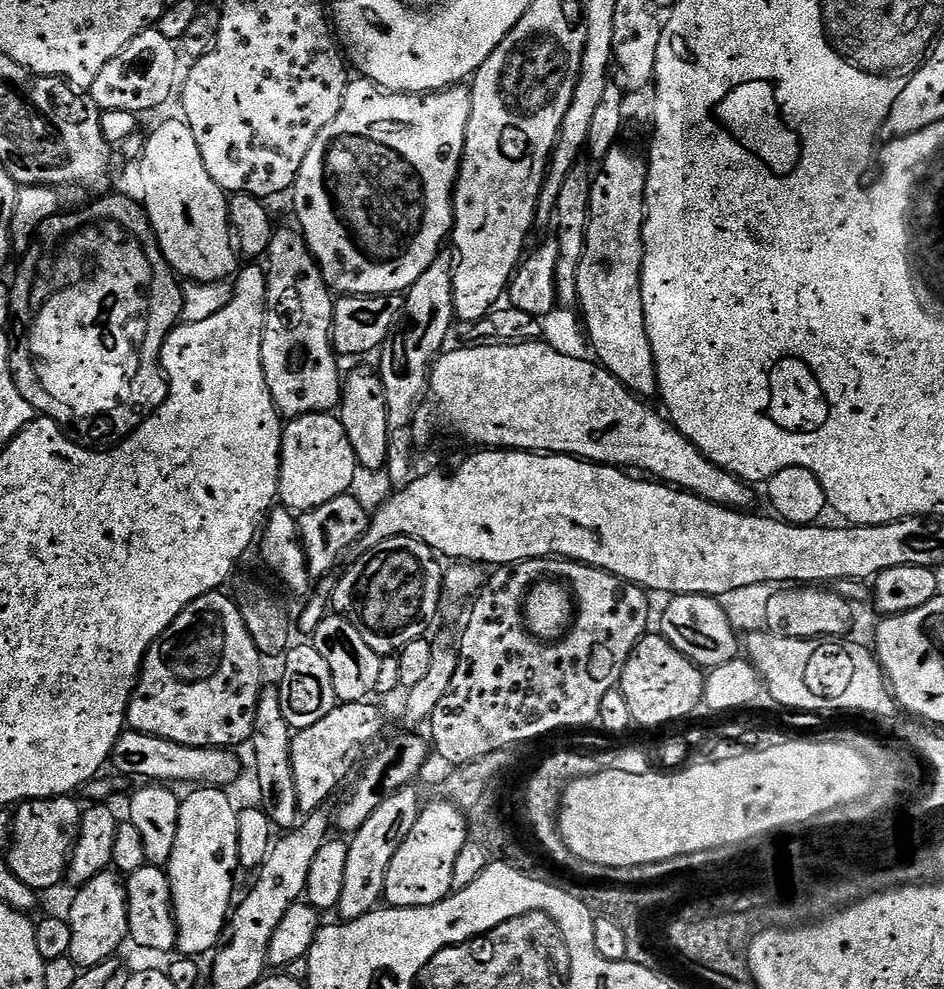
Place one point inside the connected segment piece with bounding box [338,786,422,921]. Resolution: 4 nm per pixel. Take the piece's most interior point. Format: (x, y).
(371, 849)

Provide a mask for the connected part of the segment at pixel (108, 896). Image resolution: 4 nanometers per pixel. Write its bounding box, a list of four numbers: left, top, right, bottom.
[66,870,128,970]

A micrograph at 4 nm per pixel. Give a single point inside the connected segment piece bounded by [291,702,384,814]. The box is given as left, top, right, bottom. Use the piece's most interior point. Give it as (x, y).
(323, 755)

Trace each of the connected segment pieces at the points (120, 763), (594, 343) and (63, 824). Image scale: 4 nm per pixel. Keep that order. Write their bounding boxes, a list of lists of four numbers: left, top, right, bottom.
[[110,730,240,789],[577,146,658,398],[6,795,82,890]]

